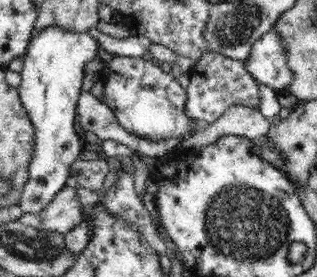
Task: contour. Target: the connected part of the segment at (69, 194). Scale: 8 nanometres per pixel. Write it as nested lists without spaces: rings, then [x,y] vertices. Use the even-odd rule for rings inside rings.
[[[73,179],[69,180],[61,191],[55,194],[53,201],[38,214],[23,213],[21,223],[44,231],[66,233],[84,221],[82,205],[74,187],[79,186]]]

